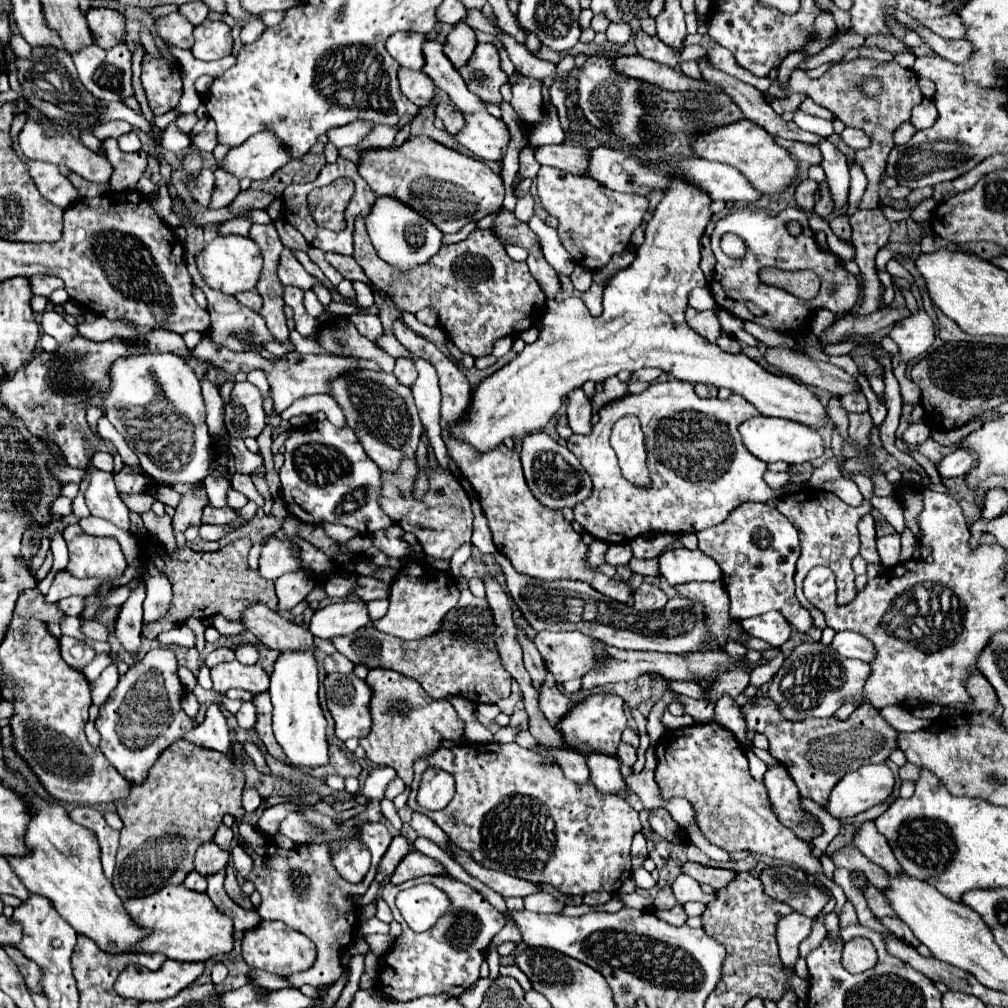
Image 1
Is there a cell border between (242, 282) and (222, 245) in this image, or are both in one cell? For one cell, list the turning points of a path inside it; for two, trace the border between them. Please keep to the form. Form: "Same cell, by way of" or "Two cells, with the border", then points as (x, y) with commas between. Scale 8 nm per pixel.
Same cell, by way of (227, 263)

